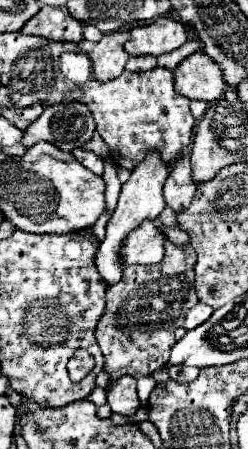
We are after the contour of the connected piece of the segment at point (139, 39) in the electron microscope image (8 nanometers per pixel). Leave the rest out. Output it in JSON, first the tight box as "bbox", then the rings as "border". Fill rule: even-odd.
{"bbox":[125,16,187,56],"border":[[[159,16],[151,24],[135,26],[131,30],[131,38],[125,42],[125,50],[129,56],[145,56],[145,54],[165,54],[181,44],[185,44],[187,32],[181,22]]]}

